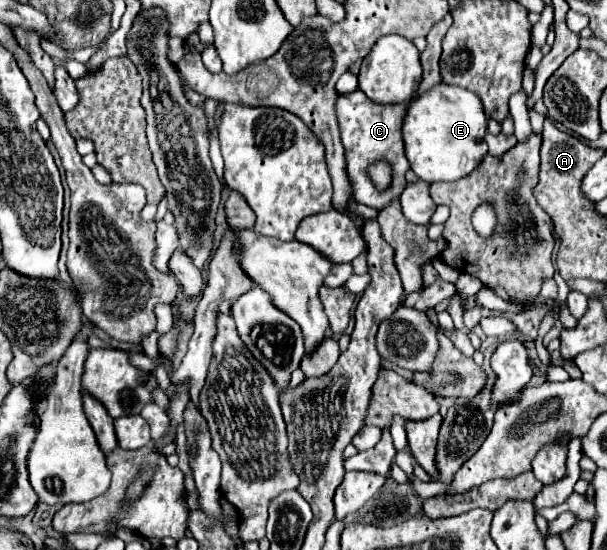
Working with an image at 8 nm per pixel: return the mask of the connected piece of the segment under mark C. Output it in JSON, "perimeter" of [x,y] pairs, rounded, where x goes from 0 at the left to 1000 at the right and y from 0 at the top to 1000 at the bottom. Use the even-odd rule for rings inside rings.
{"perimeter":[[[593,164],[573,175],[557,175],[557,185],[554,185],[557,222],[560,222],[560,240],[563,240],[563,262],[570,273],[573,320],[583,338],[586,367],[596,367],[610,378],[626,382],[636,371],[643,371],[643,364],[662,353],[662,342],[669,338],[666,316],[675,305],[666,280],[666,255],[662,255],[662,222],[666,222],[669,193],[672,189],[619,189],[606,182],[606,175],[596,171]],[[616,291],[636,291],[646,302],[649,324],[643,331],[643,342],[636,342],[636,349],[619,345],[616,335],[610,335],[610,320],[603,320],[603,298],[616,298]]]}

